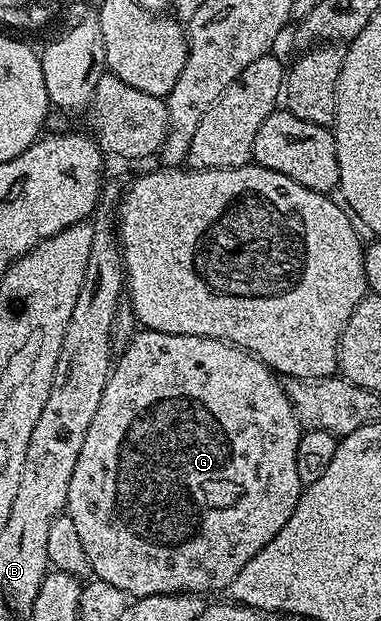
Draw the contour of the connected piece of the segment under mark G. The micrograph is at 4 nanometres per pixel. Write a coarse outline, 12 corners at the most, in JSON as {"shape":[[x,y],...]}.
{"shape":[[139,328],[65,507],[132,599],[226,591],[304,489],[284,383]]}

